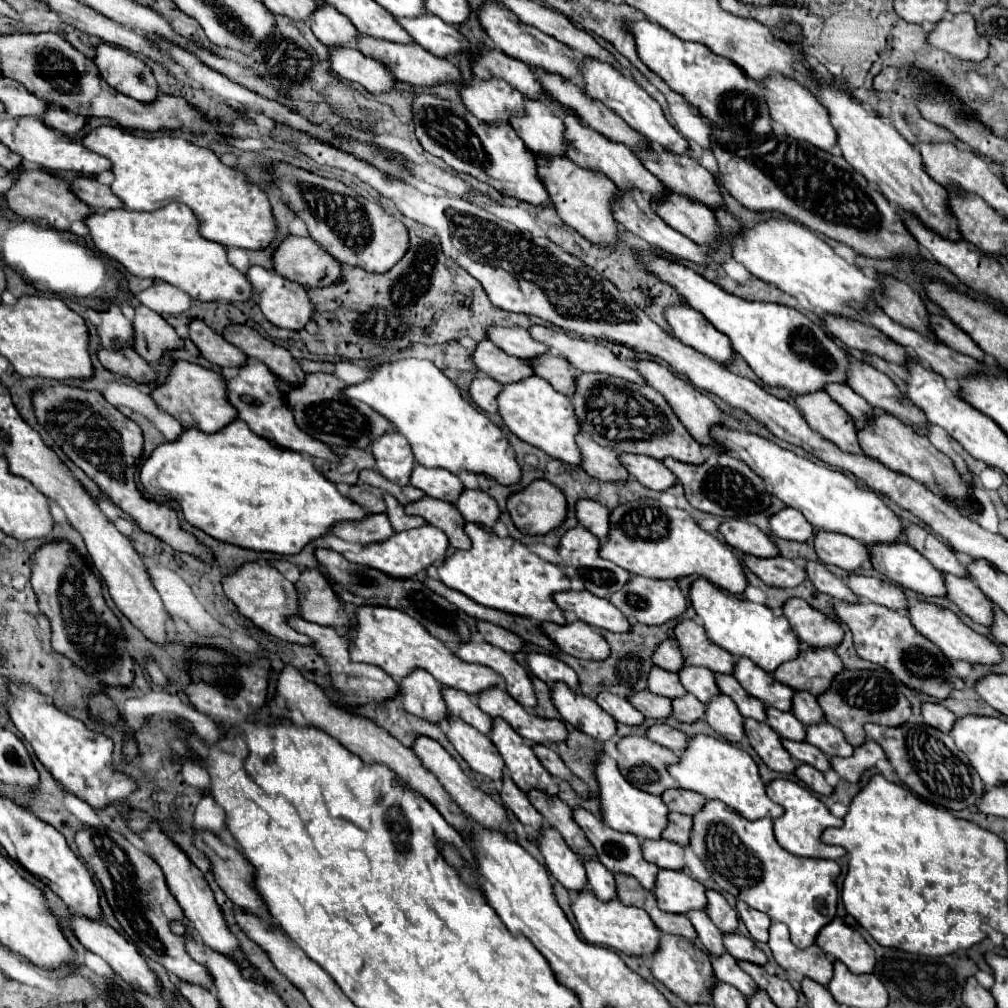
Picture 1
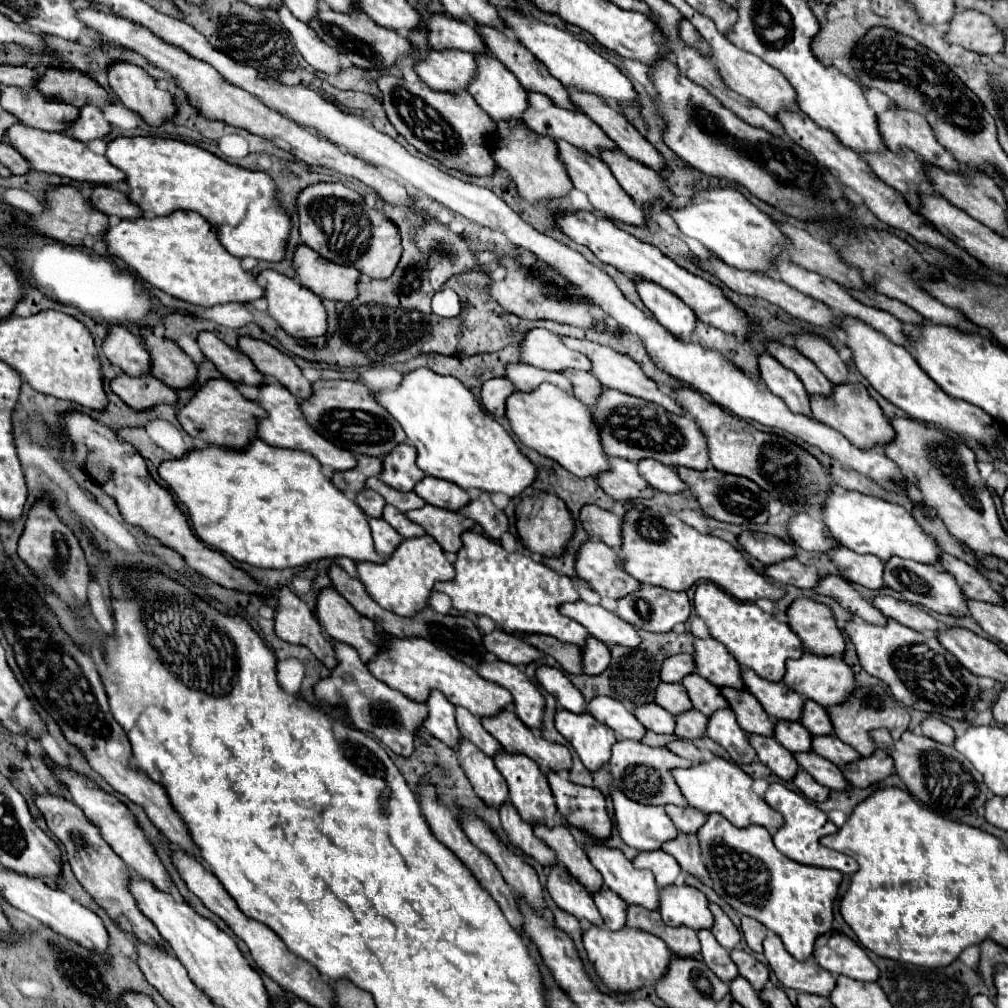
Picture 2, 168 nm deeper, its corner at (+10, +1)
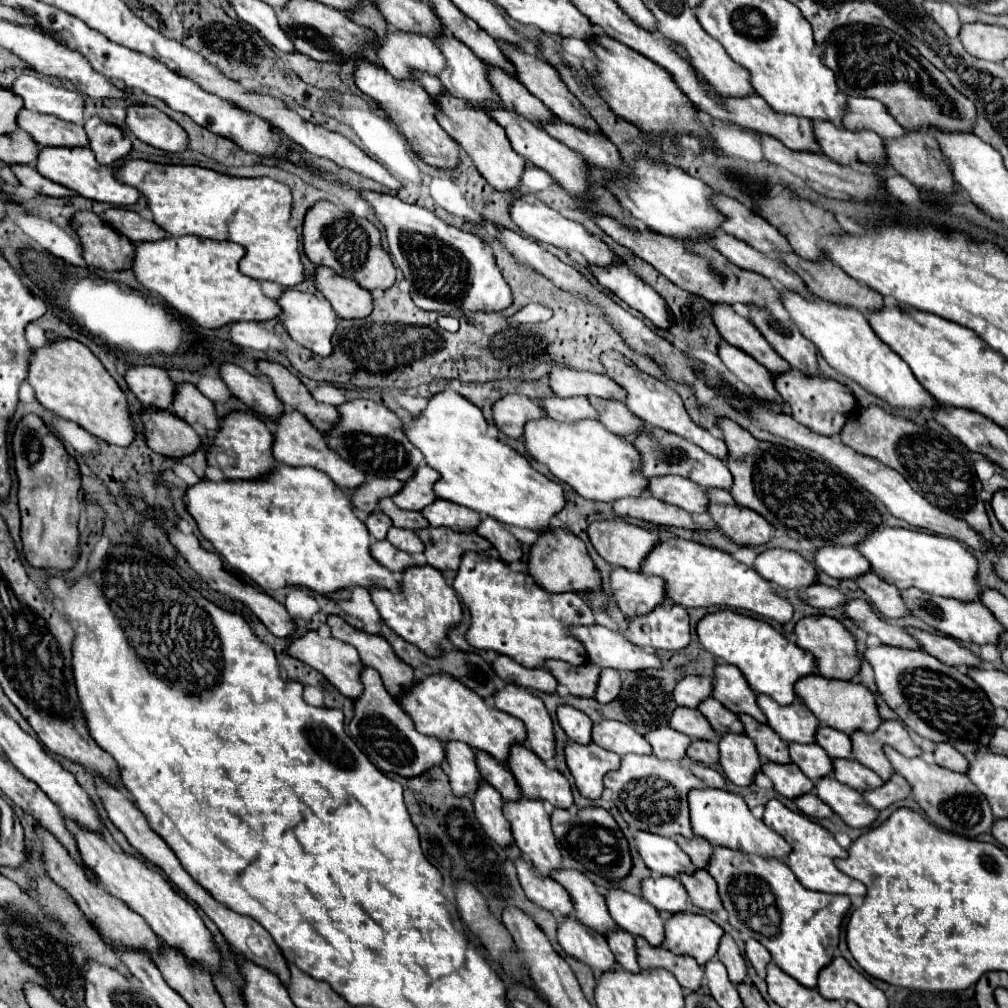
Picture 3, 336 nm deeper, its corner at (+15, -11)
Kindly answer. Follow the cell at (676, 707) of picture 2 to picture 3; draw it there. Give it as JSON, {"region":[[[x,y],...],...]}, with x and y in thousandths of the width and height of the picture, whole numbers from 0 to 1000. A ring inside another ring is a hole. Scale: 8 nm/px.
{"region":[[[671,702],[671,706],[665,712],[665,720],[688,734],[704,734],[708,728],[702,714],[692,704],[685,702]]]}

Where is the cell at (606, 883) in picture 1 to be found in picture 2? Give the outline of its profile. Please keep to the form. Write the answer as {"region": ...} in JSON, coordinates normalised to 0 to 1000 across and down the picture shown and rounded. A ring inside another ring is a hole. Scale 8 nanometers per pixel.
{"region":[[[596,879],[592,885],[588,885],[588,893],[596,905],[596,911],[604,923],[614,923],[616,917],[620,917],[620,893],[616,889],[610,889],[610,885],[604,885],[604,881]]]}

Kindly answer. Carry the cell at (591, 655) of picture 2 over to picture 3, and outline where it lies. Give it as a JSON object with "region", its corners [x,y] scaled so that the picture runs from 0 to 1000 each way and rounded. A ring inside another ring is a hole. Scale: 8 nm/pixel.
{"region":[[[597,665],[595,669],[595,679],[593,679],[593,685],[591,685],[591,694],[595,698],[603,698],[607,694],[611,694],[611,690],[615,688],[615,669],[611,665]]]}

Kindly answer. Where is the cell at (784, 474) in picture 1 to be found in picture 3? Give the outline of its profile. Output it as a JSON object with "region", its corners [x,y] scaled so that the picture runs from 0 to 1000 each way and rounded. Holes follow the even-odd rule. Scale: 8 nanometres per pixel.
{"region":[[[871,522],[853,540],[849,540],[849,544],[863,558],[869,571],[893,585],[913,583],[925,591],[948,593],[952,597],[968,597],[972,593],[974,581],[970,579],[970,556],[950,536],[915,526]]]}

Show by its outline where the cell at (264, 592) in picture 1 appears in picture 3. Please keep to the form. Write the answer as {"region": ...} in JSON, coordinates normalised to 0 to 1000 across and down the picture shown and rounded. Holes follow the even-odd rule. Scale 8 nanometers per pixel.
{"region":[[[304,627],[298,635],[292,635],[288,639],[288,651],[296,653],[298,657],[310,661],[312,665],[315,665],[317,669],[323,671],[323,675],[333,681],[343,692],[347,694],[355,694],[355,690],[361,687],[361,681],[359,681],[359,675],[357,675],[357,669],[361,665],[361,659],[353,647],[353,643],[349,643],[347,639],[341,639],[333,633],[317,633],[313,627]]]}

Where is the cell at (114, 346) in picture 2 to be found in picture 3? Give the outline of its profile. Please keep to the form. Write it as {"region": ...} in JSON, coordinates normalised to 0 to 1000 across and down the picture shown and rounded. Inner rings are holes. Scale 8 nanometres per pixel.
{"region":[[[133,363],[125,369],[127,385],[133,389],[133,393],[149,405],[167,407],[173,391],[175,391],[175,379],[169,377],[167,369],[157,363]]]}

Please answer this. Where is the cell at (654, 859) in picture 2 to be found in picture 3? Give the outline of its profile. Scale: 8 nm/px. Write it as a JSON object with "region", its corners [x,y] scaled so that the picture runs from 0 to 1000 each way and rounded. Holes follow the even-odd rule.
{"region":[[[647,869],[637,875],[639,893],[643,893],[655,905],[681,905],[683,887],[673,871],[665,869]]]}

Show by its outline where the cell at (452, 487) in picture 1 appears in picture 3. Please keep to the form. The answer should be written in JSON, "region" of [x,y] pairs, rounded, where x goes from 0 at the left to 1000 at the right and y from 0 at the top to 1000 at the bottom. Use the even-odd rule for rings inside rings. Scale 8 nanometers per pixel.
{"region":[[[433,496],[425,504],[419,506],[419,510],[425,514],[427,522],[431,524],[448,524],[450,528],[470,528],[474,520],[478,518],[478,512],[474,508],[468,508],[466,504],[456,504],[444,496]]]}

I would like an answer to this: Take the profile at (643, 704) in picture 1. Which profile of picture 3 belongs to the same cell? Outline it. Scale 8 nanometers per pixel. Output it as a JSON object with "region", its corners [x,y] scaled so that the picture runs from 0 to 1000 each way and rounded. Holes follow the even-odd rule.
{"region":[[[653,722],[641,728],[641,734],[645,736],[649,748],[655,754],[671,754],[675,756],[681,750],[683,738],[687,738],[687,732],[667,724],[667,722]]]}

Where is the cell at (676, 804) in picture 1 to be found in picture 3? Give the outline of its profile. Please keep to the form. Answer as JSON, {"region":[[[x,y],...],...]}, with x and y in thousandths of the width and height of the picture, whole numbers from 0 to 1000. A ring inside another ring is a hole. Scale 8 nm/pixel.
{"region":[[[671,829],[669,831],[671,837],[685,849],[687,857],[694,863],[702,861],[702,853],[706,851],[706,837],[702,833],[696,831],[679,831],[679,829]]]}

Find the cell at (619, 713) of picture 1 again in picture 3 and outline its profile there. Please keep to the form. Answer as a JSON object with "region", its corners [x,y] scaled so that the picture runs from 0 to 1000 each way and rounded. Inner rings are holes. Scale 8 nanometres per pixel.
{"region":[[[599,714],[587,722],[589,738],[597,740],[599,744],[607,744],[613,750],[621,748],[647,748],[643,734],[633,728],[627,720],[611,714]]]}

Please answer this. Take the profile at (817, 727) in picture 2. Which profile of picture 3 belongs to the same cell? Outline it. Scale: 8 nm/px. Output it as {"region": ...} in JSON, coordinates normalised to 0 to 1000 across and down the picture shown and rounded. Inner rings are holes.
{"region":[[[815,720],[810,728],[810,738],[815,740],[823,752],[845,752],[845,734],[841,728],[823,722],[823,720]]]}

